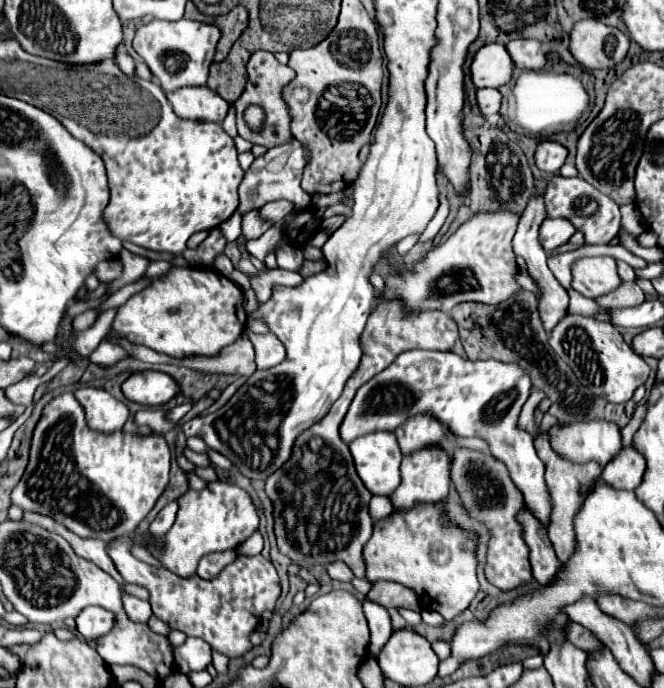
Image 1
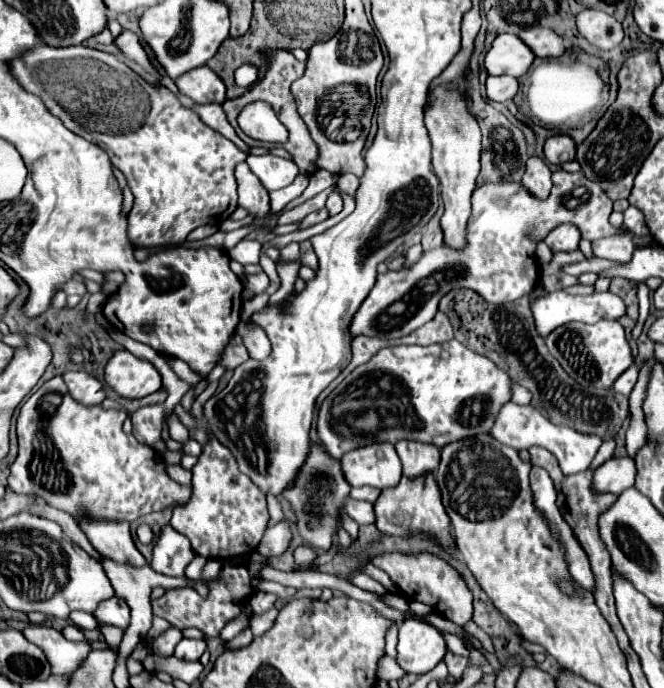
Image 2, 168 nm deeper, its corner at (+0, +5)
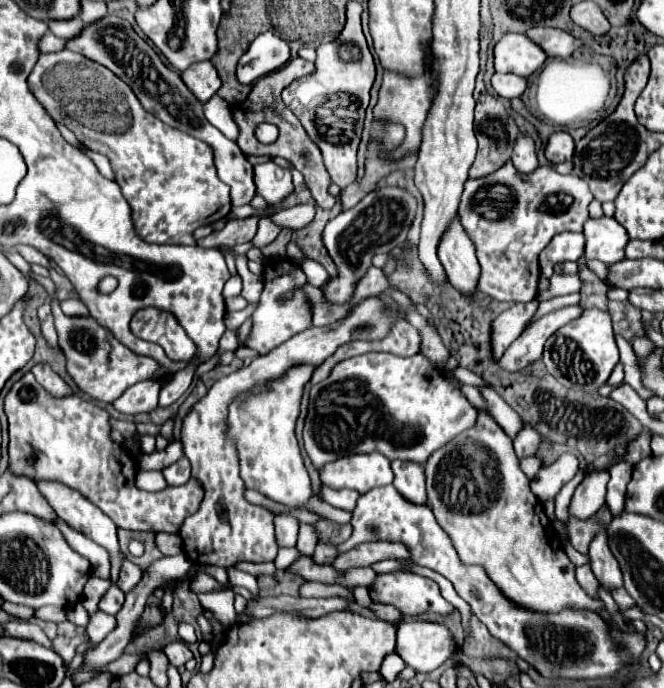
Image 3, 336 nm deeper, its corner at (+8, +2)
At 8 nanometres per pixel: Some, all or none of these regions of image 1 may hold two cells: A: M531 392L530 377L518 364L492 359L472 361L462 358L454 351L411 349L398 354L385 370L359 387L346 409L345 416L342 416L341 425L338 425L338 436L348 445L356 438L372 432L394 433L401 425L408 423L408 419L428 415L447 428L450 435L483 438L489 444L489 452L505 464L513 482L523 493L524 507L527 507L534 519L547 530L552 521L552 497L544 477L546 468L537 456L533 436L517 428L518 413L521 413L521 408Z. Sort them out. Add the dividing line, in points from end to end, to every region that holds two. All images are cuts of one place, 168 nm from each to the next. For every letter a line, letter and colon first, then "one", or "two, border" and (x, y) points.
A: one

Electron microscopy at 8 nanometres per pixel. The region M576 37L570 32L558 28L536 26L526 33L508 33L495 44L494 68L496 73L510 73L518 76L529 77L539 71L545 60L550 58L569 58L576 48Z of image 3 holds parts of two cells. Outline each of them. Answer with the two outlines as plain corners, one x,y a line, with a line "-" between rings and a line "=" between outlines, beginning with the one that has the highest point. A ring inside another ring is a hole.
536,26
526,32
541,49
546,52
547,57
569,58
576,48
574,47
576,37
570,32
558,28
=
508,33
495,44
496,73
510,73
529,77
539,71
547,54
526,33

